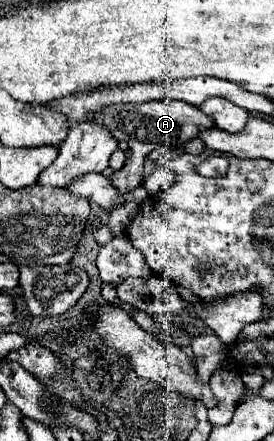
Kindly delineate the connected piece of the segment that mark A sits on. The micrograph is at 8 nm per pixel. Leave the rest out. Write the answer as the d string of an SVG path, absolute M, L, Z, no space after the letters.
M154 100L154 102L146 102L146 104L114 104L114 106L104 108L100 114L96 114L94 120L100 124L106 124L112 130L116 140L124 140L130 146L129 160L120 170L109 177L114 188L118 188L118 192L122 196L142 185L144 158L150 154L150 150L156 150L160 146L184 148L186 142L200 136L200 130L214 126L210 116L202 114L196 106L190 106L182 100Z

